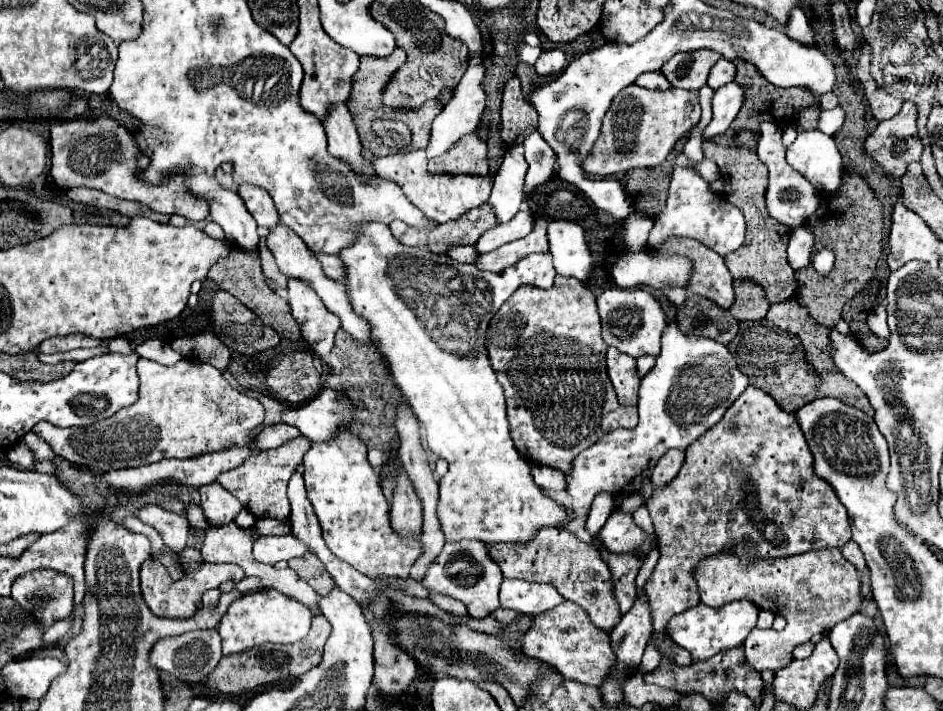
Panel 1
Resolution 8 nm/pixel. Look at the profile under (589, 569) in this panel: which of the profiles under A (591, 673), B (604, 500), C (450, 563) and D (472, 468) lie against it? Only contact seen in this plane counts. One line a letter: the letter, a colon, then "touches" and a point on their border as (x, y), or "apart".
A: touches (587, 615)
B: touches (597, 549)
C: touches (495, 562)
D: touches (527, 540)

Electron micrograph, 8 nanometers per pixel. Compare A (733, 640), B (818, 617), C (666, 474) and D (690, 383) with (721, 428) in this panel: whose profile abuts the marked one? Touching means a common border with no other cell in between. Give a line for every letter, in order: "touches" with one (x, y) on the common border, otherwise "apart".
A: touches (672, 639)
B: touches (751, 561)
C: touches (675, 476)
D: touches (720, 419)

